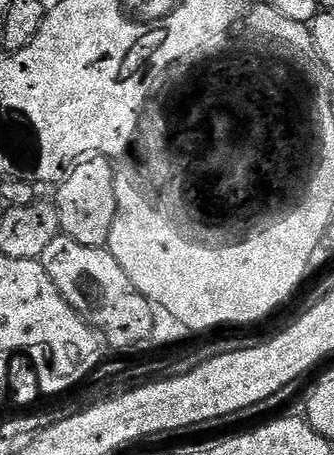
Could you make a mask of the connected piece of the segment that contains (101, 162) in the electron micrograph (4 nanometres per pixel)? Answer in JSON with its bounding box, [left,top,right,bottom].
[54,154,116,247]

